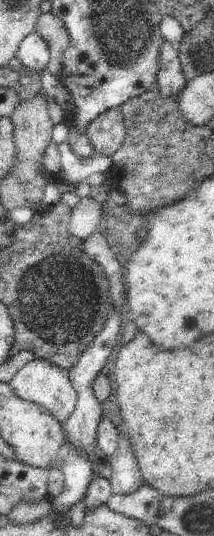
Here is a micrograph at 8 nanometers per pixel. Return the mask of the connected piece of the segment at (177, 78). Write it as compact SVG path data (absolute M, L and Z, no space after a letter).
M164 41L160 47L159 69L156 77L159 93L163 99L179 97L187 85L182 73L179 51L170 42Z

